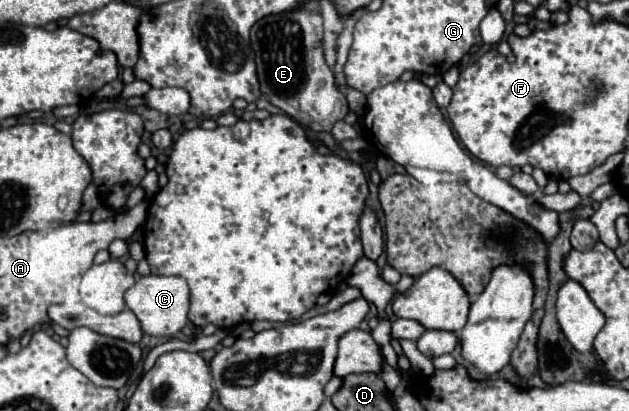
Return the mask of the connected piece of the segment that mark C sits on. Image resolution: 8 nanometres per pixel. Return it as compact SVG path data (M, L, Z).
M147 275L147 277L139 277L135 281L135 285L131 289L127 289L125 303L139 319L143 333L153 335L153 337L173 337L187 323L189 287L187 287L187 281L181 277Z

